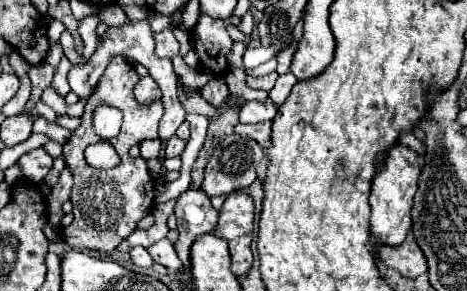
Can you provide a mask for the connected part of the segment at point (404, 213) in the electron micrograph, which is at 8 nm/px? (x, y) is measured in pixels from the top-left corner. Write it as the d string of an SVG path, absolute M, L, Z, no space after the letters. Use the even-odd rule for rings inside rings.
M397 144L391 150L387 150L387 158L381 164L379 174L373 180L371 186L371 196L369 196L369 206L371 206L371 254L379 262L379 250L381 246L401 246L407 232L411 230L411 206L413 206L413 196L417 192L417 182L419 182L419 156L403 146Z

